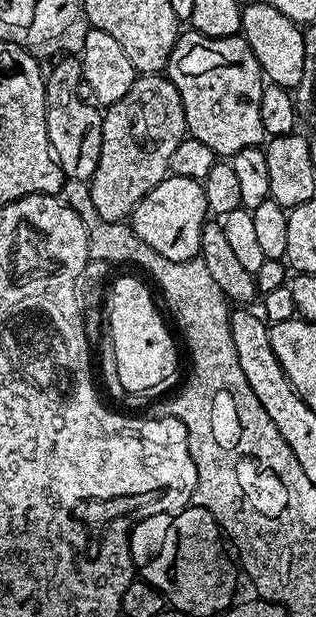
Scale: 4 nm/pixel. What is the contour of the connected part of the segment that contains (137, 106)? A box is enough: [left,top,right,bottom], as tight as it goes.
[89,73,188,222]

